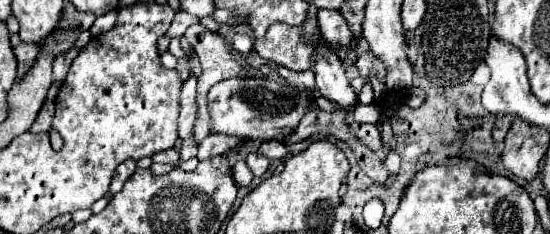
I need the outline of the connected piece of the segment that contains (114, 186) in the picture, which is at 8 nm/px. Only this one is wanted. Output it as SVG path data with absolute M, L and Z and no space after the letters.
M128 159L128 161L124 161L124 163L120 163L118 167L116 167L116 171L114 171L114 179L112 179L112 183L110 183L110 187L108 187L108 197L114 197L120 189L122 189L122 185L124 185L124 181L134 173L134 169L136 169L136 163L132 161L132 159Z

